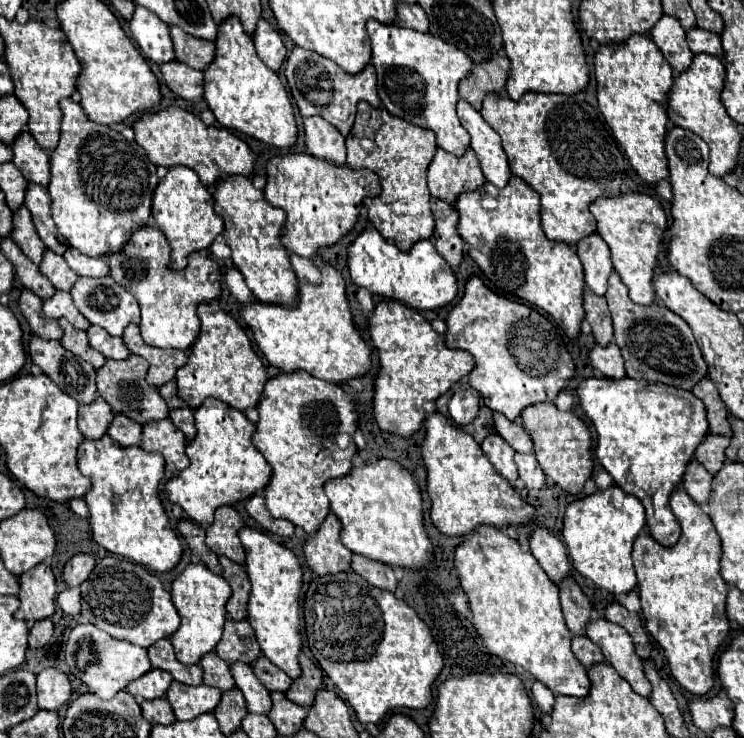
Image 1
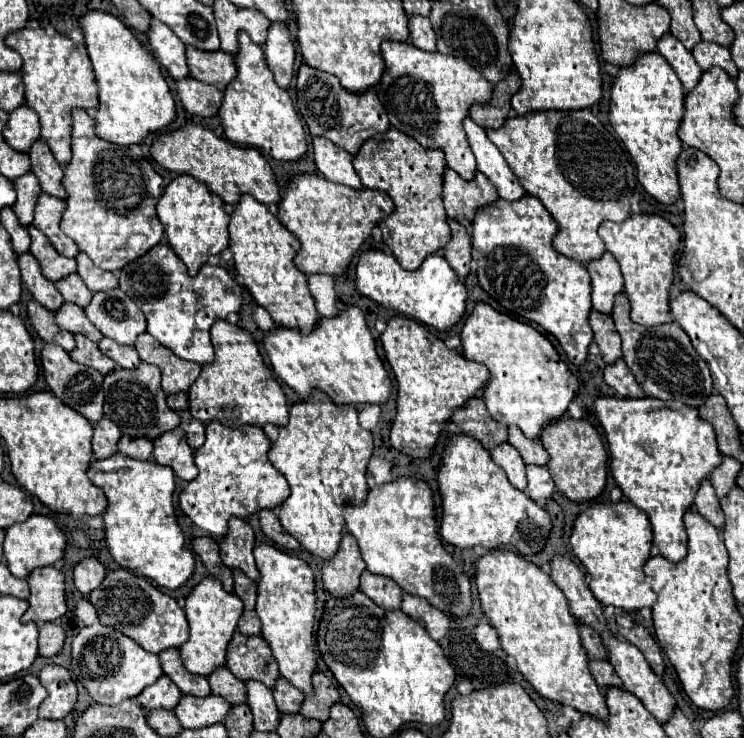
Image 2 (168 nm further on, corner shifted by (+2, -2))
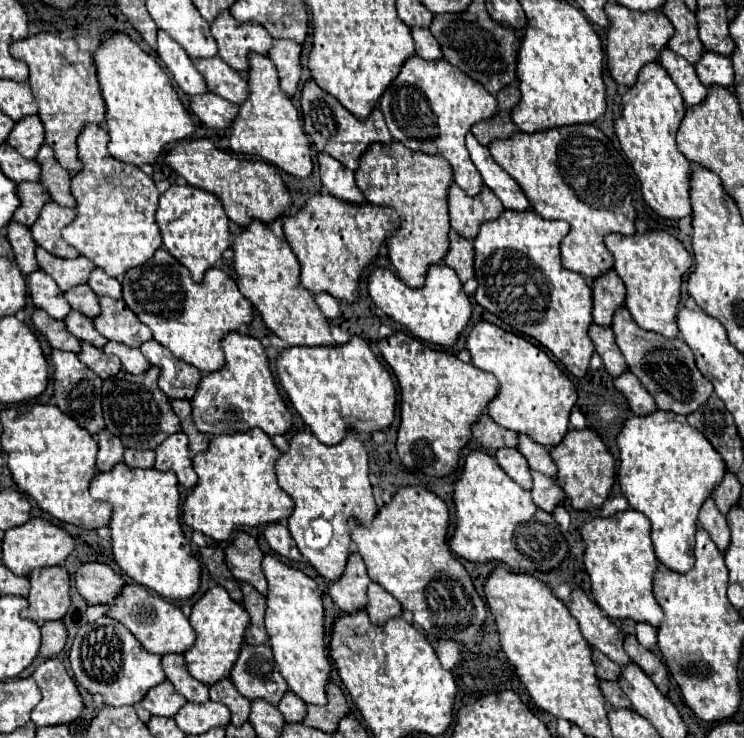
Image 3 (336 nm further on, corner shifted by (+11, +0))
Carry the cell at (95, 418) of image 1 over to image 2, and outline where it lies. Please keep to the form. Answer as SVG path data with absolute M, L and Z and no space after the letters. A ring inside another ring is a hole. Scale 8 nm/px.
M101 417L101 421L97 421L97 425L93 425L93 455L95 459L105 459L109 455L113 455L117 451L117 441L121 437L119 427L109 421L109 417Z

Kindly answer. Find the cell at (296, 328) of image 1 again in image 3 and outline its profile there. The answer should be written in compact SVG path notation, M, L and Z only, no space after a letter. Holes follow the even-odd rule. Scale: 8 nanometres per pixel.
M360 337L336 347L286 349L276 359L276 367L294 409L324 445L340 443L348 431L372 437L372 433L388 429L394 421L398 403L394 381Z

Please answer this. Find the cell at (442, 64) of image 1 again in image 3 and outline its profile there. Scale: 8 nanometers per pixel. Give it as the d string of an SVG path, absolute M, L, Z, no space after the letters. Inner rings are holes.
M414 55L404 63L400 75L382 95L380 111L384 113L388 129L396 141L412 151L442 155L452 165L454 181L466 191L466 195L472 197L482 191L484 183L470 161L466 135L472 125L496 115L498 103L494 95L480 87L480 83L452 67L446 59L426 61Z

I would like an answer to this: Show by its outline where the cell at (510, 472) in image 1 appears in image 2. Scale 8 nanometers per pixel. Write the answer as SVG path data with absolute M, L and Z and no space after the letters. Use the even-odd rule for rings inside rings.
M501 443L497 447L491 449L491 459L505 471L507 479L521 491L525 491L527 487L527 479L525 479L525 461L523 457L517 453L515 447L511 447L509 443Z

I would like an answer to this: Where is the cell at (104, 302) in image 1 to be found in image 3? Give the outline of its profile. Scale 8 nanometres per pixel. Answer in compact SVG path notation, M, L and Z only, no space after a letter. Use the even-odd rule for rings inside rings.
M100 297L100 305L102 315L94 319L94 325L106 339L124 343L128 347L140 347L152 339L152 331L138 321L124 301Z

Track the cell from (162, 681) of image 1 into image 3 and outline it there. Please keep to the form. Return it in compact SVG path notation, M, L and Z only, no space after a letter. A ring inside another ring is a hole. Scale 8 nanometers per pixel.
M164 681L162 685L150 689L140 705L144 709L148 709L152 715L174 717L184 703L186 703L186 699L176 693L174 685L170 681Z

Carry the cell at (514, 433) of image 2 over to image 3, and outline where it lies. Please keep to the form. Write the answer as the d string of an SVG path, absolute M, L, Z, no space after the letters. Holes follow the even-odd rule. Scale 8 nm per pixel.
M518 435L520 437L520 445L518 445L518 451L528 459L530 463L530 469L532 471L540 471L552 479L556 479L556 465L550 457L550 451L536 443L534 439L530 439L528 435Z

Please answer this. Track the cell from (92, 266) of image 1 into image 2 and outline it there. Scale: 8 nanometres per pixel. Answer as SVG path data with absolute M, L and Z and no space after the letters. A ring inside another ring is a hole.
M79 253L75 257L77 261L77 275L85 281L85 285L97 293L97 291L107 291L107 289L113 289L117 287L117 275L111 273L111 271L105 271L105 269L99 269L97 265L93 265L93 261L85 255L85 253Z

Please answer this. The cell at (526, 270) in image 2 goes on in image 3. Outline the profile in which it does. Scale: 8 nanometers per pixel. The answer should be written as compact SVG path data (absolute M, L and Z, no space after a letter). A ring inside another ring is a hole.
M504 211L500 219L484 223L474 239L478 281L474 299L516 333L528 335L550 349L574 377L584 377L594 353L594 343L588 337L592 287L588 279L562 267L560 241L568 231L568 223L546 221L536 211Z

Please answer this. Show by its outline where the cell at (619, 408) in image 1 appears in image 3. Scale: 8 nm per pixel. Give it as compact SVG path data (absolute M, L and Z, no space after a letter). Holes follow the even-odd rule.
M656 411L646 417L632 417L618 435L620 469L618 481L634 511L644 513L652 523L652 543L662 565L676 573L688 573L694 565L694 535L698 511L722 483L726 467L708 439L688 425L684 415Z

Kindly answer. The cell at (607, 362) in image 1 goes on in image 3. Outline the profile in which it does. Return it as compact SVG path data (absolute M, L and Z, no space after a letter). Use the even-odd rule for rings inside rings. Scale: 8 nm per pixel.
M624 373L614 379L614 385L618 391L622 391L626 395L634 415L650 415L652 411L658 409L652 395L644 389L644 385L640 383L640 379L636 379L636 375Z

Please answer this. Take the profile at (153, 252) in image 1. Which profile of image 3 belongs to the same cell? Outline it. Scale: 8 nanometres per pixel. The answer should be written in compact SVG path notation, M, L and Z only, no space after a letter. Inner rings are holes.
M158 249L142 267L130 269L120 283L124 287L126 305L152 329L154 339L170 349L178 359L198 367L202 373L218 371L226 363L220 349L224 335L240 331L254 319L252 303L224 271L210 269L202 283L194 283L190 271L168 255L166 249Z

